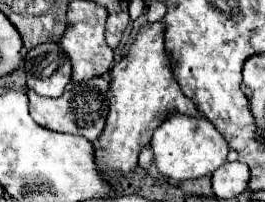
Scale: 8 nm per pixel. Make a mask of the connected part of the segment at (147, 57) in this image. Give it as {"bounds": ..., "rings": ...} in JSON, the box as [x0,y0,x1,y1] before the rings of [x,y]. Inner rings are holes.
{"bounds":[93,23,201,177],"rings":[[[147,23],[139,29],[127,57],[111,69],[109,117],[101,139],[93,143],[99,171],[105,177],[113,171],[121,171],[123,175],[131,173],[137,167],[141,147],[151,141],[153,131],[175,111],[191,117],[201,115],[193,101],[181,93],[181,87],[177,87],[173,77],[171,55],[165,51],[165,23]]]}

